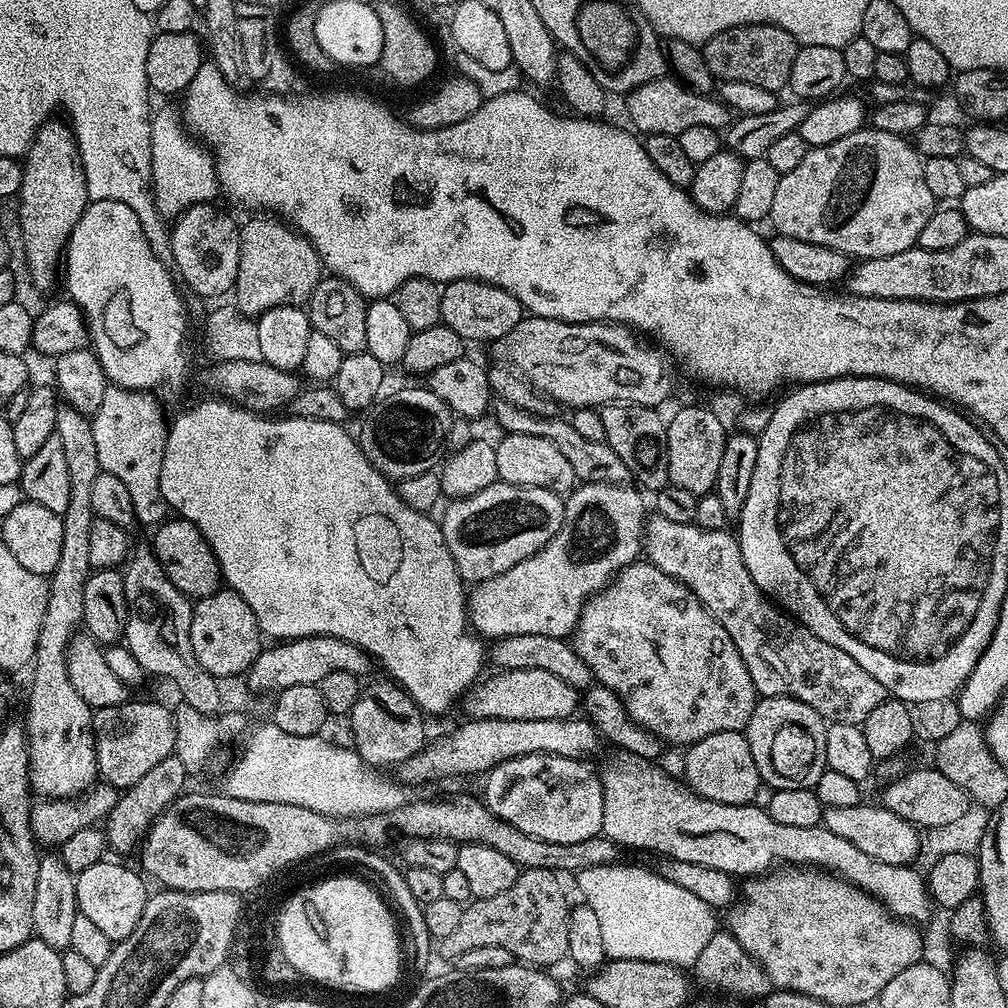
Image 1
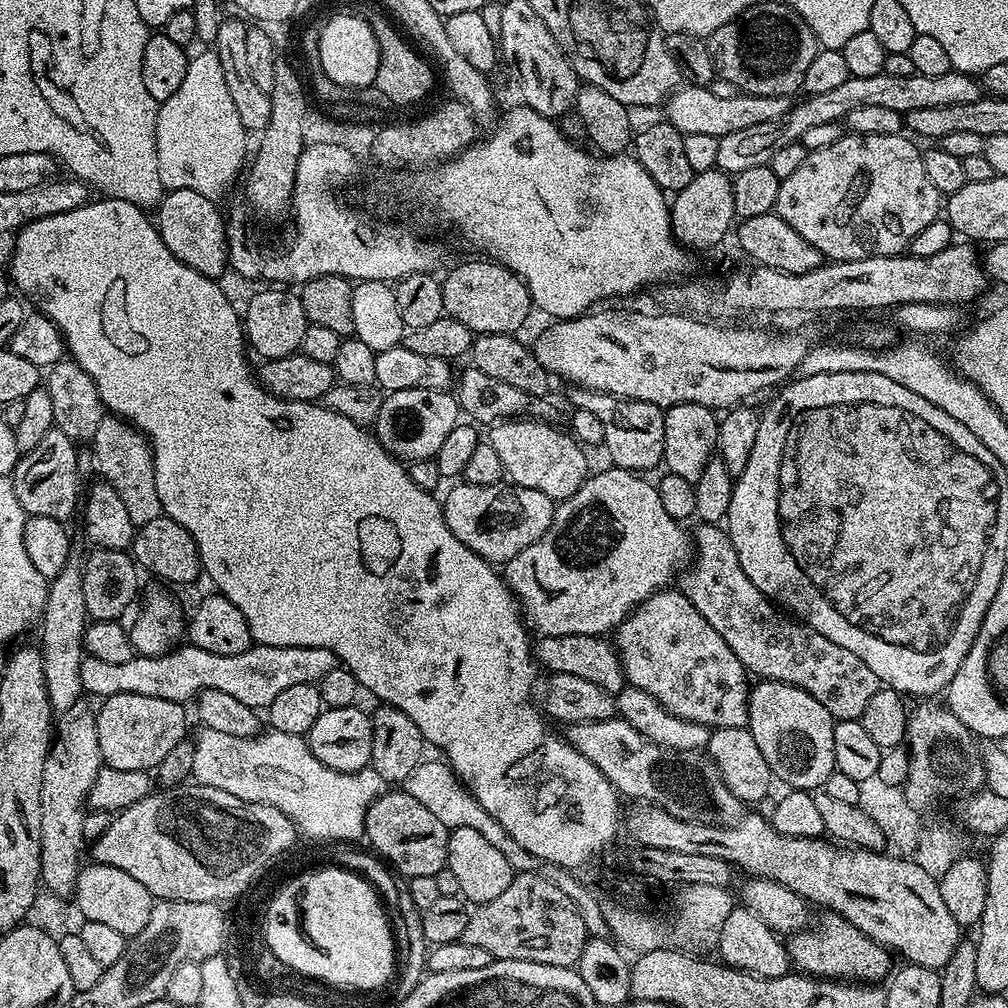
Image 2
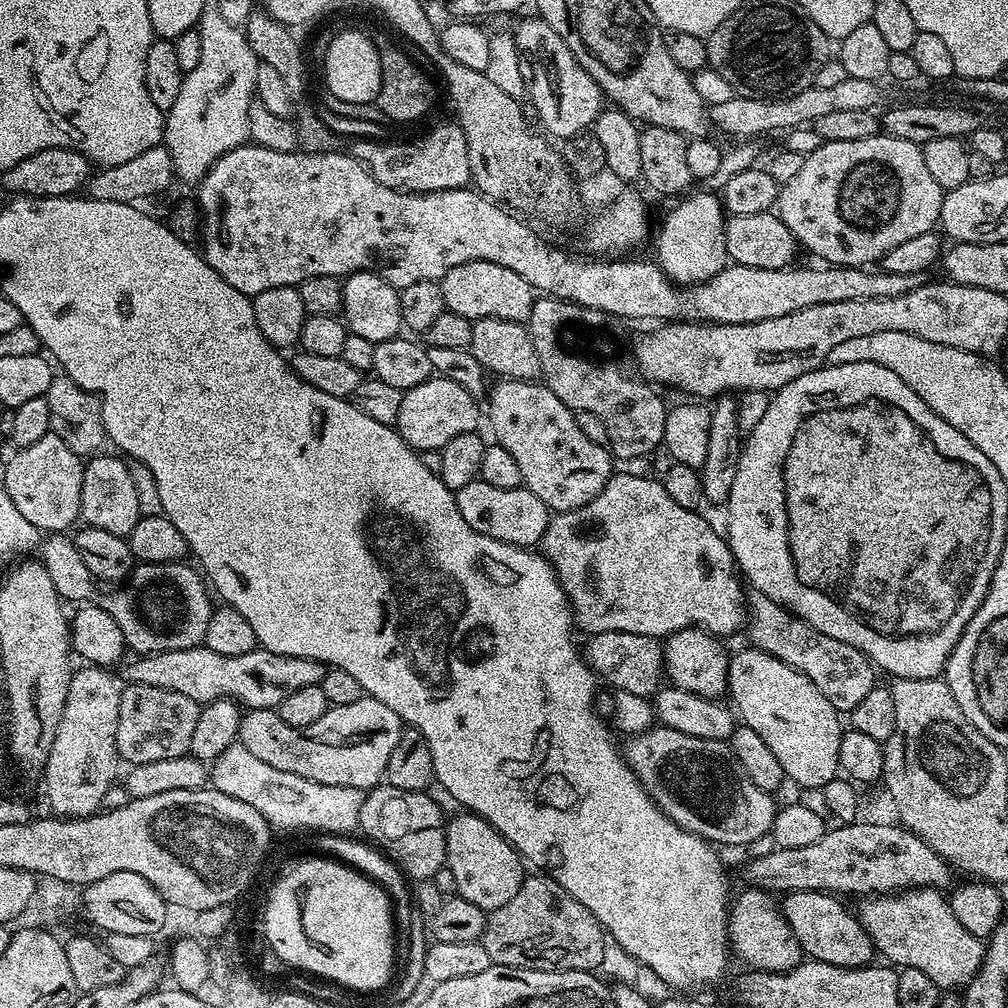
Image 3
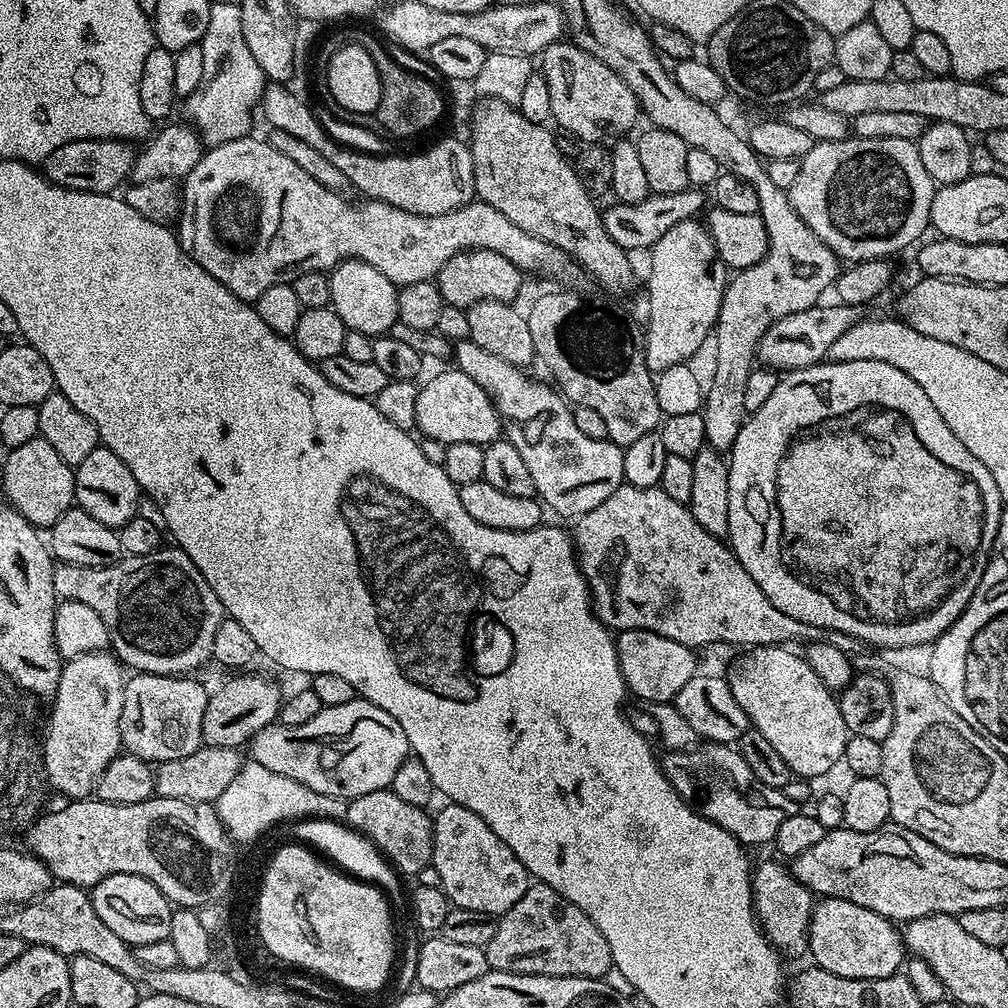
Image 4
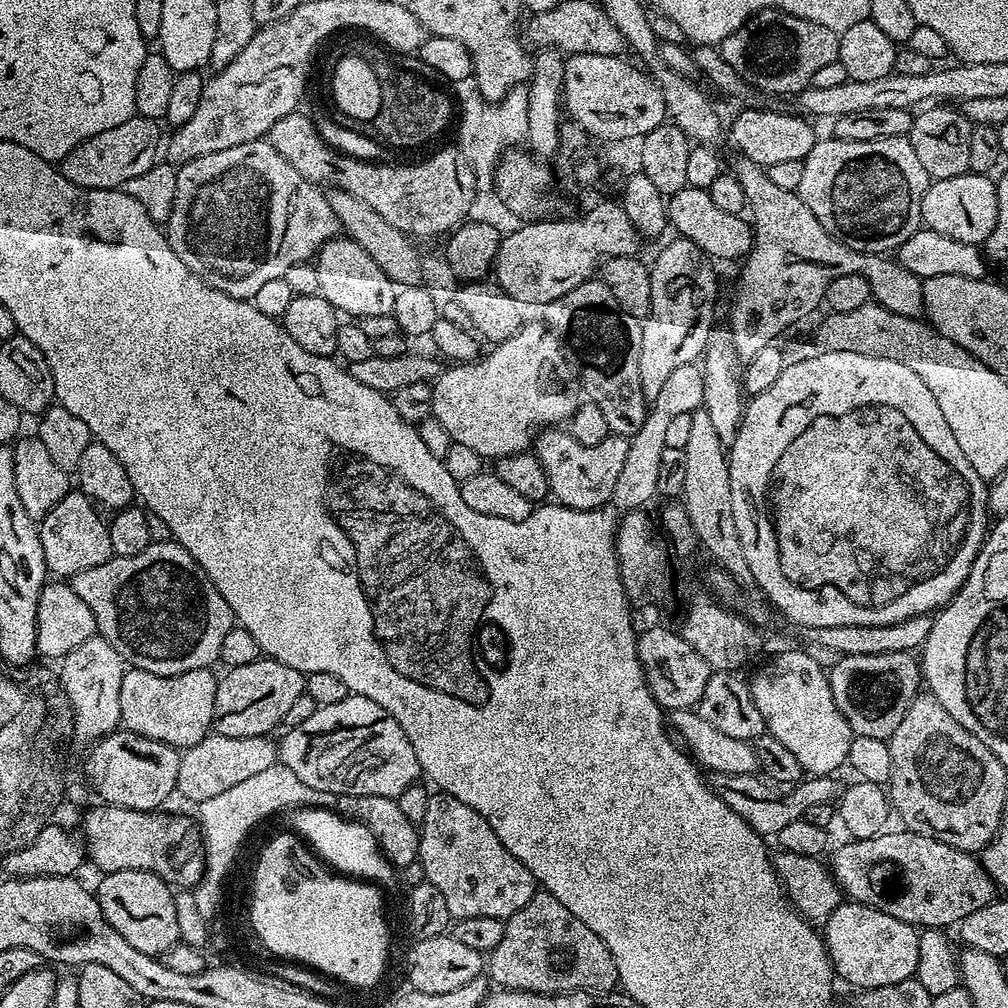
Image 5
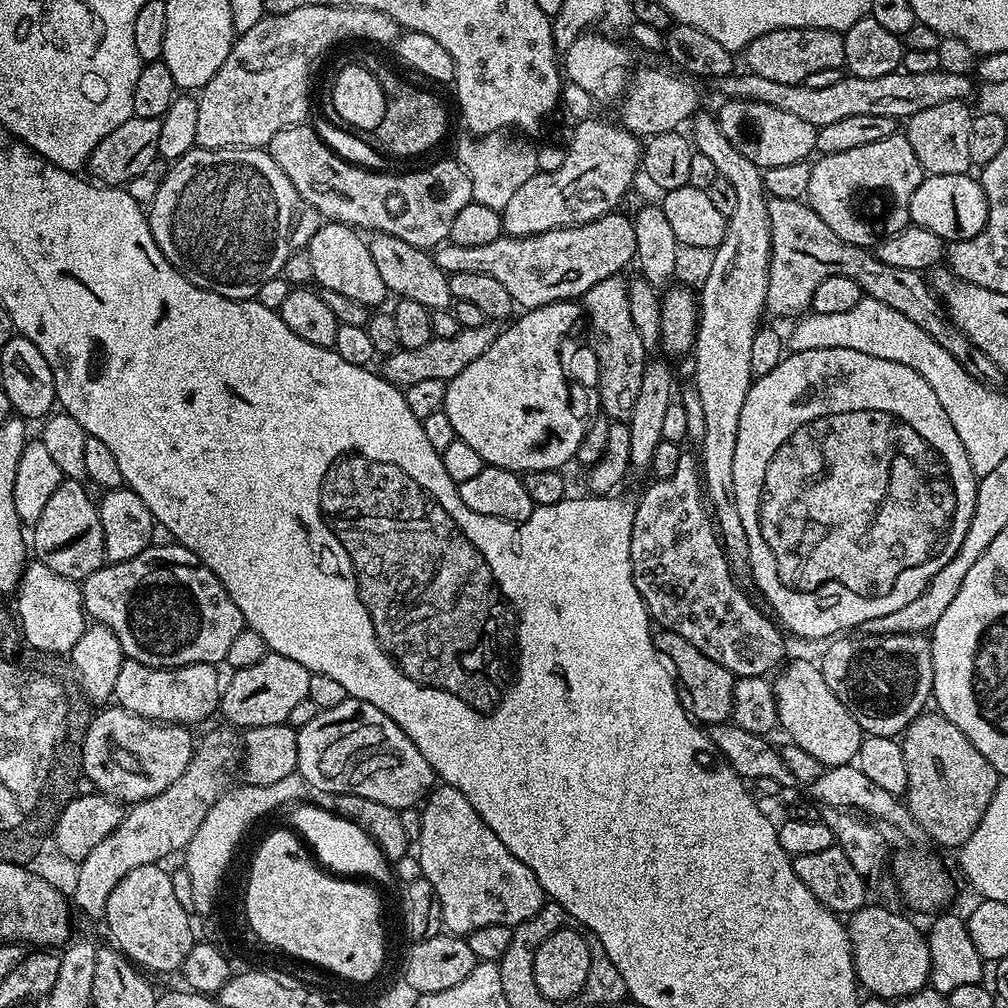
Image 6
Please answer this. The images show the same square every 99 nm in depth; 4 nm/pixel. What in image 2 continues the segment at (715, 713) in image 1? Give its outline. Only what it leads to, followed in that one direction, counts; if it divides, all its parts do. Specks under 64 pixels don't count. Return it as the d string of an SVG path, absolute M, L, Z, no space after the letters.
M661 590L650 598L643 600L643 602L636 607L635 612L633 612L631 616L627 616L625 620L614 629L614 647L616 653L620 655L625 681L627 681L631 687L637 688L638 690L646 690L646 694L658 698L658 702L663 708L670 710L670 714L674 714L678 718L686 718L690 722L698 722L710 730L748 727L749 673L745 672L742 662L738 662L738 654L734 654L734 650L730 650L730 646L726 646L722 634L718 634L718 630L714 630L714 626L710 626L710 622L706 622L706 618L702 618L702 614L698 614L698 610L685 598L683 592L679 590Z

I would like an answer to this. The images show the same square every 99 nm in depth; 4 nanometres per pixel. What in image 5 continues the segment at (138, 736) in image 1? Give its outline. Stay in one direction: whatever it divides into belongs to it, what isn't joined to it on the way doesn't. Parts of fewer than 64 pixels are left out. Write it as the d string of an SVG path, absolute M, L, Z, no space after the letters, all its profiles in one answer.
M129 667L122 678L122 698L120 699L120 722L127 731L154 738L154 742L168 744L177 750L183 750L202 742L204 736L213 731L214 698L218 676L207 668L195 668L177 676L150 674L141 668Z

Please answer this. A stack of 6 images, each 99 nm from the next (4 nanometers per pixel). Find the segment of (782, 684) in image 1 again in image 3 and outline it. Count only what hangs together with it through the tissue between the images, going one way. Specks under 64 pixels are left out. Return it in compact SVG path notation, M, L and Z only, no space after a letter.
M753 591L746 600L746 633L747 643L753 648L770 654L786 666L794 666L834 706L841 714L850 714L866 694L870 694L872 688L877 687L877 669L872 661L867 660L862 653L854 650L854 646L846 646L846 642L838 642L838 638L830 638L830 634L822 634L822 630L814 630L805 620L788 612L781 604L775 604L766 594Z

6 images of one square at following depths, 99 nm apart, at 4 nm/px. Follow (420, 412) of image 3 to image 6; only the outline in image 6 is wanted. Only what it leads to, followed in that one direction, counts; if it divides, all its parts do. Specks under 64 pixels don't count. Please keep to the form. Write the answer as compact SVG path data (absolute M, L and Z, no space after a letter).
M559 300L527 309L520 315L524 316L517 315L505 332L504 329L497 331L486 354L474 358L462 374L447 381L442 410L454 425L456 439L466 442L466 446L471 446L477 454L482 454L485 465L505 468L517 474L560 470L565 467L563 464L571 465L575 461L578 446L594 419L592 411L597 411L600 403L596 354L588 346L580 352L582 308L579 303Z

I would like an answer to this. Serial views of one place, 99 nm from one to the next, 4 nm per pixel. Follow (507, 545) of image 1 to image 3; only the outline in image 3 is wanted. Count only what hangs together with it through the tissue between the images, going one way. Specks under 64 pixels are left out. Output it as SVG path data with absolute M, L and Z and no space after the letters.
M477 478L462 490L454 493L458 514L478 534L494 538L498 542L514 544L517 548L531 549L539 545L550 519L550 510L529 488L518 487L514 490L498 490L490 482Z

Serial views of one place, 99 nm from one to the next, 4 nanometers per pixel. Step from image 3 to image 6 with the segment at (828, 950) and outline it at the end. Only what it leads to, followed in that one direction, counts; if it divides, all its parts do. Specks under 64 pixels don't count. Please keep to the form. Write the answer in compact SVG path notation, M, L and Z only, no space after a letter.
M867 904L851 913L847 923L859 985L871 995L897 1000L927 987L930 950L923 931L908 918L882 906Z

